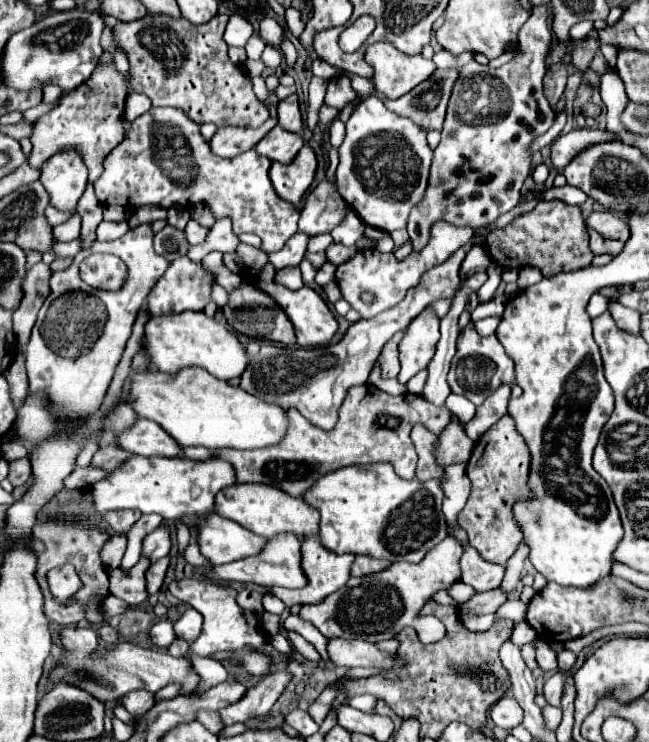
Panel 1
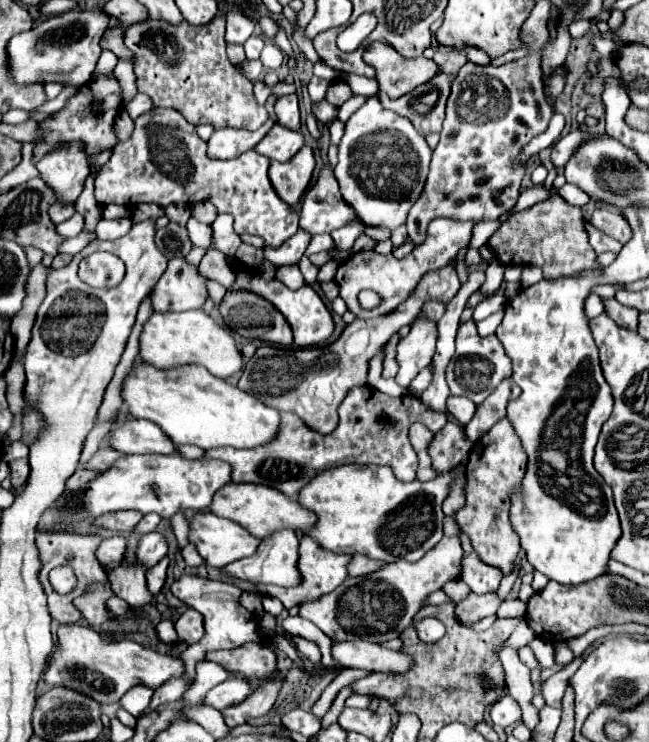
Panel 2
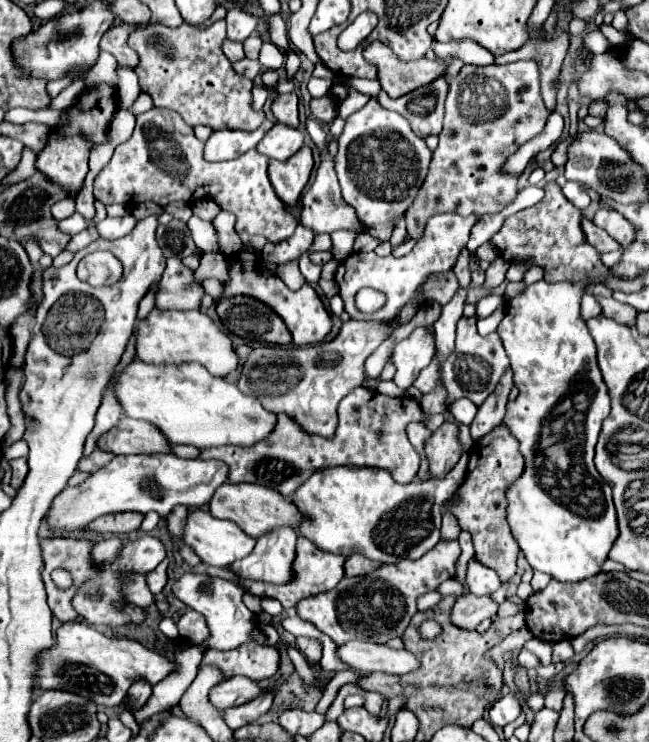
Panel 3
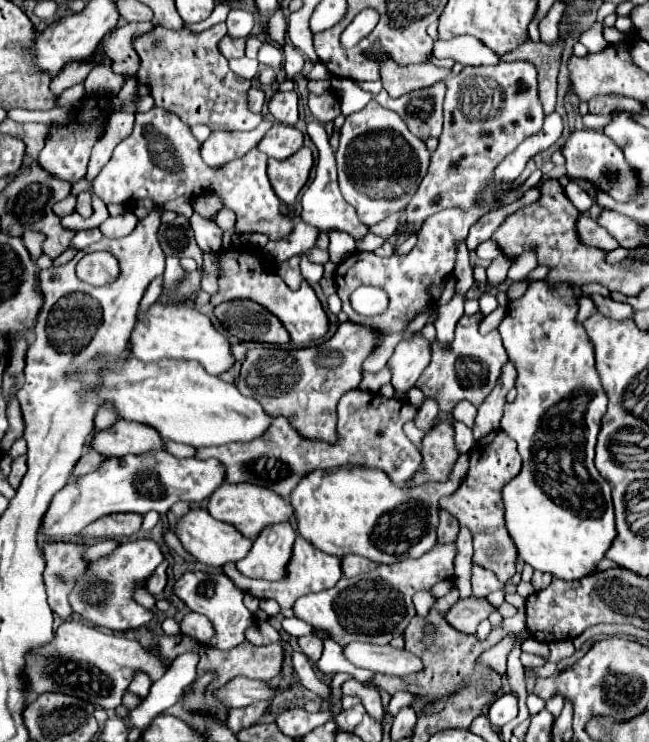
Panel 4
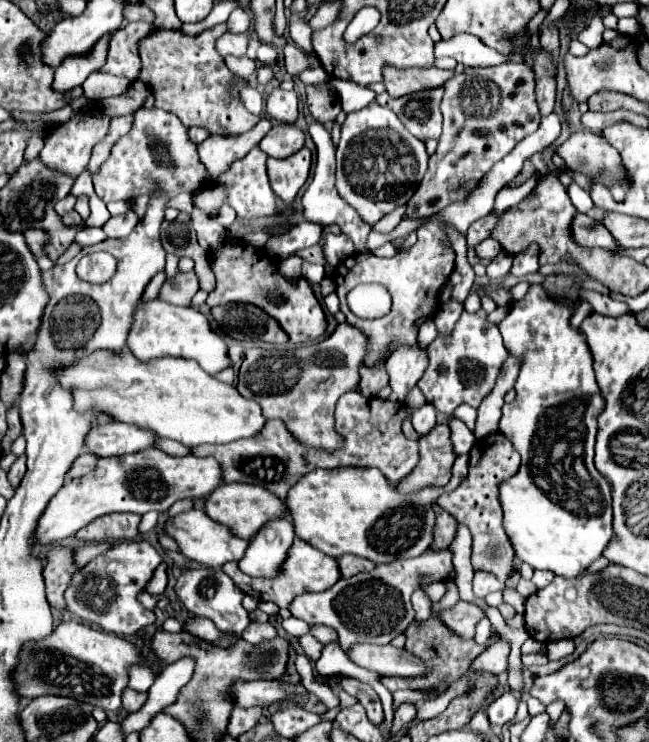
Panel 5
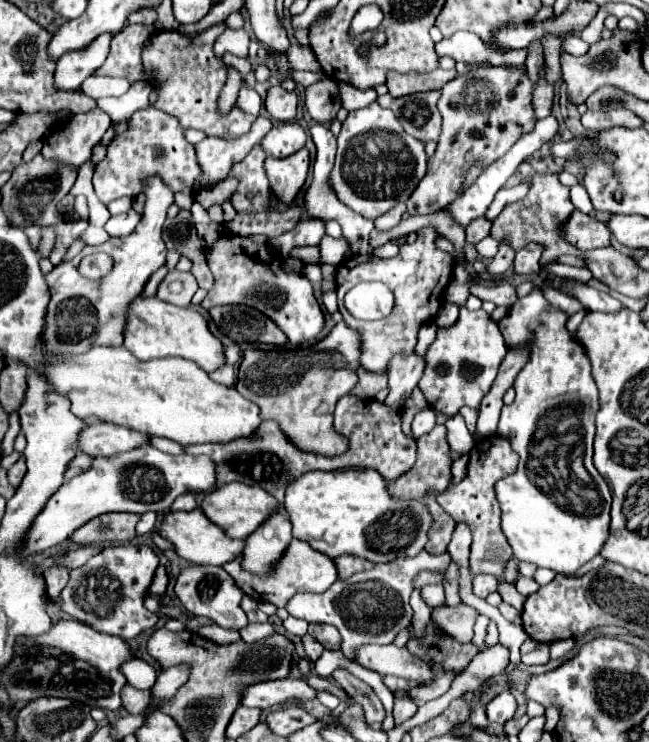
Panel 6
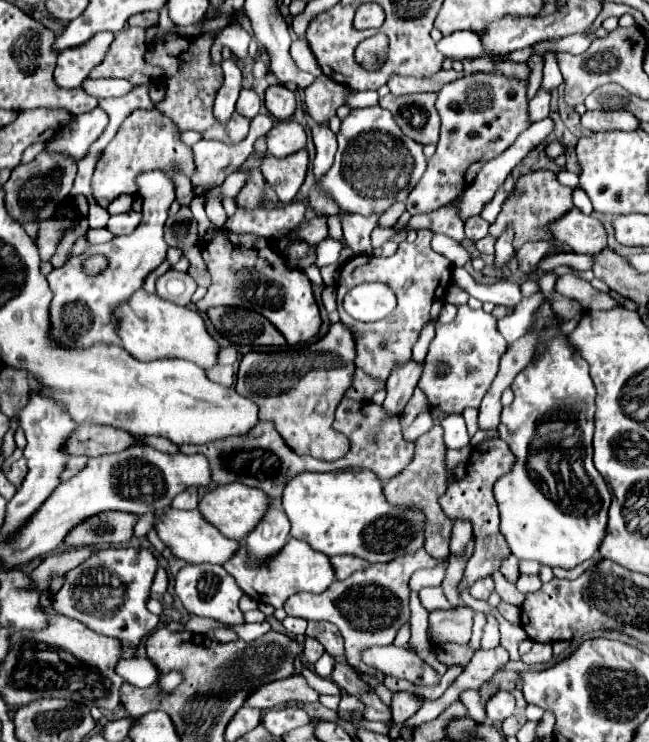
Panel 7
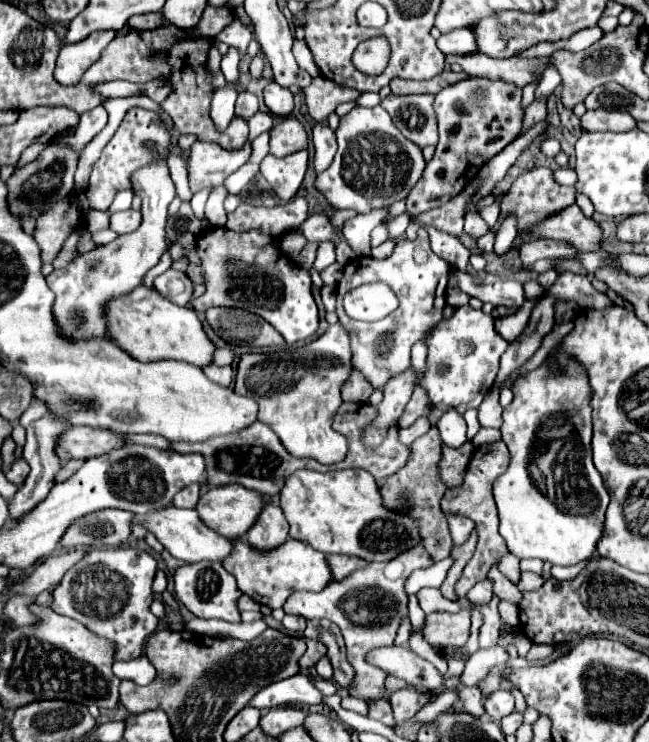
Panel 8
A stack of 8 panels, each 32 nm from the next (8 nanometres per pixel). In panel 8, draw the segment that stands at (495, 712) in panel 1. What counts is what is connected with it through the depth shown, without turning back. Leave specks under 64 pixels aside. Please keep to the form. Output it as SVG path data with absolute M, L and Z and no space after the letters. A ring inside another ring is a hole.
M496 690L486 698L484 708L486 708L486 714L498 722L504 716L514 712L514 696L508 690Z

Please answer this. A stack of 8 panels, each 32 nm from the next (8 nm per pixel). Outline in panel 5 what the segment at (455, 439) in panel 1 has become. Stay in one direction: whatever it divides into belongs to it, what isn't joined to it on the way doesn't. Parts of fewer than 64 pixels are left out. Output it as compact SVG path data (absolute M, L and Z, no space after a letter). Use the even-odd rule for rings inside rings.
M436 424L428 434L424 434L420 438L420 464L416 466L416 470L412 472L412 476L408 476L408 480L402 480L398 484L400 492L416 492L424 486L444 486L450 480L450 470L452 464L456 460L456 452L450 440L450 428L448 424Z

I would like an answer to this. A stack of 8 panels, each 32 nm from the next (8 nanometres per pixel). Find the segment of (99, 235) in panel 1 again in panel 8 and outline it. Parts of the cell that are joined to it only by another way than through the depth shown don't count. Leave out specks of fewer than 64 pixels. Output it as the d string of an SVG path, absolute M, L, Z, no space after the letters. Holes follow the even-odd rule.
M124 210L124 212L116 212L110 216L110 230L114 230L116 234L130 234L140 226L142 214L136 210Z

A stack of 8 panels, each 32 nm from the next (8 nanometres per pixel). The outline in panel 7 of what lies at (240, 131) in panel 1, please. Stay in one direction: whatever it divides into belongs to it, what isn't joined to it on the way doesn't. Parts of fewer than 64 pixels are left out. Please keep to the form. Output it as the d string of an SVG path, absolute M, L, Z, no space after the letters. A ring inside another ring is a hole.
M266 114L252 118L250 134L238 144L224 144L220 140L200 140L192 146L196 160L196 176L192 178L194 192L210 190L226 180L254 150L254 142L274 126Z

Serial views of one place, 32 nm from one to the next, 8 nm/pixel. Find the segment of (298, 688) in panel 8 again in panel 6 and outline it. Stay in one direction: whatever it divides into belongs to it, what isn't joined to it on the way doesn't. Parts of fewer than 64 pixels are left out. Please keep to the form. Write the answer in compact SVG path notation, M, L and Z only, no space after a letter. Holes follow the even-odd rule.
M284 678L284 680L258 682L258 684L250 684L250 686L242 688L240 704L242 706L258 706L258 708L266 710L270 706L284 704L292 698L312 700L314 696L316 696L316 692L302 678L298 678L298 680Z

